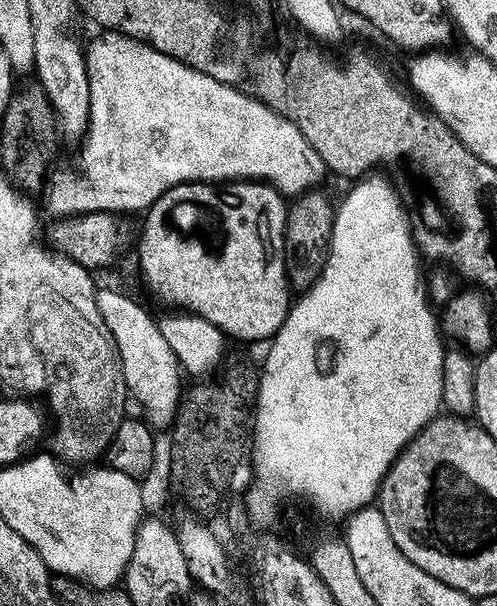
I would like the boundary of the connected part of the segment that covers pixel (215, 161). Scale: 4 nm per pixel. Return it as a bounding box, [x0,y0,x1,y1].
[46,30,329,219]

